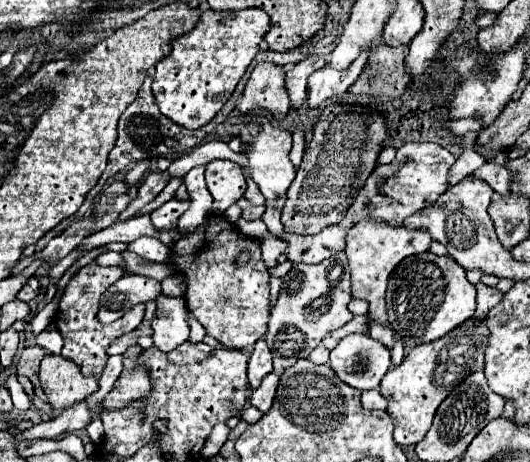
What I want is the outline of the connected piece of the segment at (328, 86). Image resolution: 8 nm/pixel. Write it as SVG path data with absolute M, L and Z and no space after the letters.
M364 49L360 53L360 57L354 61L354 65L350 65L350 69L334 71L330 65L324 65L322 69L318 69L308 79L308 105L318 107L332 95L338 95L338 93L344 93L346 89L350 89L352 83L358 79L360 71L364 69L366 59L368 59L368 51Z

